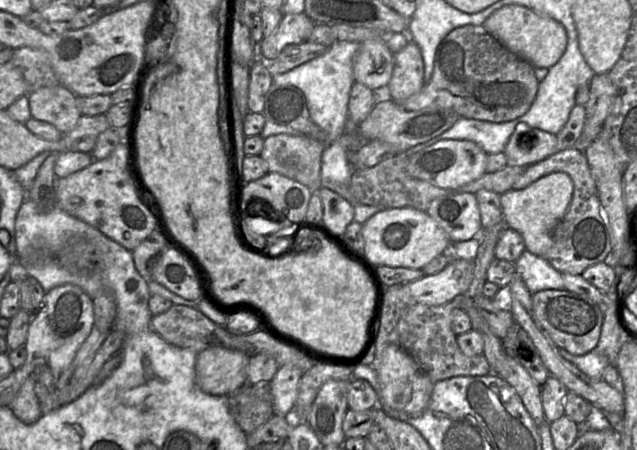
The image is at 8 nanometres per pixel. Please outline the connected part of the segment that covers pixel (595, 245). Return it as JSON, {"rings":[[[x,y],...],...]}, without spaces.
{"rings":[[[576,147],[560,150],[526,167],[512,189],[525,189],[543,176],[555,172],[564,172],[570,176],[573,181],[573,195],[564,217],[553,231],[552,245],[545,254],[545,259],[560,273],[581,275],[587,267],[603,262],[612,250],[610,229],[584,152]]]}

